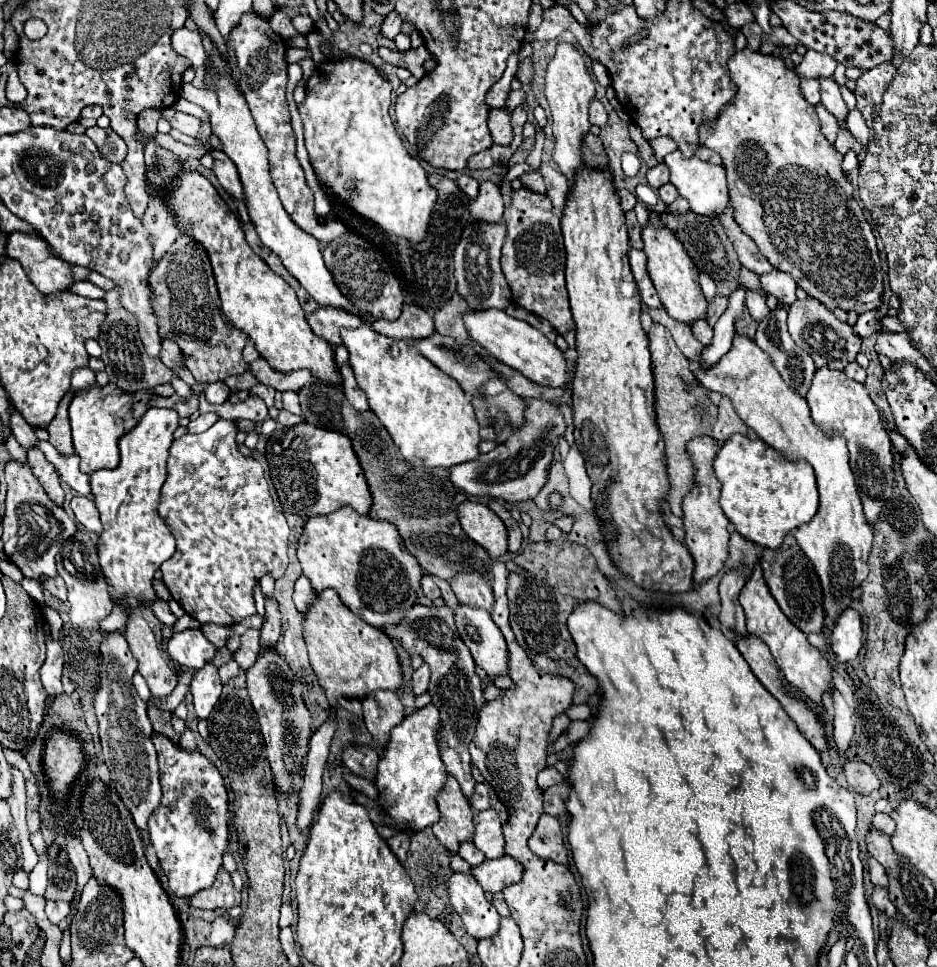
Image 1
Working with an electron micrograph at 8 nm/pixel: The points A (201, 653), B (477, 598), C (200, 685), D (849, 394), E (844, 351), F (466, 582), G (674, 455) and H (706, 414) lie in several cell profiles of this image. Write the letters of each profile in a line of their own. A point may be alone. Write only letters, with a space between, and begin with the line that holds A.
A
B F
C
D
E
G H

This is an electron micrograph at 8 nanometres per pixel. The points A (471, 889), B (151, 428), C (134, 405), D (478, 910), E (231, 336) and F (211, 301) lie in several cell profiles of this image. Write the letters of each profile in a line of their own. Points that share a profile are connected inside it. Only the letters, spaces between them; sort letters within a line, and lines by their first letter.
A D
B
C
E F

